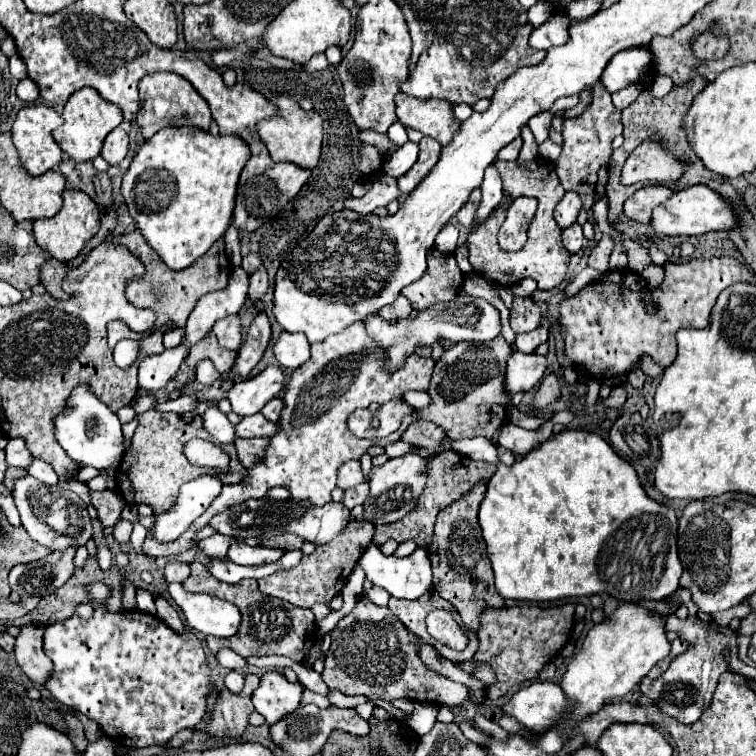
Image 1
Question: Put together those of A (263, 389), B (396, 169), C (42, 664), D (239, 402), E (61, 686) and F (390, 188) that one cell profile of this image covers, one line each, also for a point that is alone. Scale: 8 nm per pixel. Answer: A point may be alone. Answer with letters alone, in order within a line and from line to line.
A D
B
C
E
F

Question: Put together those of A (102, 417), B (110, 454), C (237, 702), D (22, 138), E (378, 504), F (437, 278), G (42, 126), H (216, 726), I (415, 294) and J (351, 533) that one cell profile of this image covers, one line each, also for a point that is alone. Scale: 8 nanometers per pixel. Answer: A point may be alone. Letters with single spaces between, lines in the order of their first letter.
A B
C H
D G
E
F I
J

